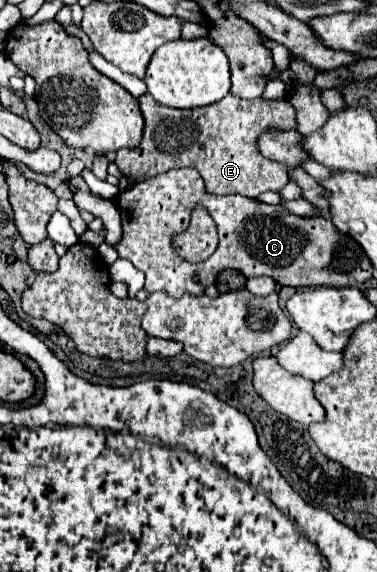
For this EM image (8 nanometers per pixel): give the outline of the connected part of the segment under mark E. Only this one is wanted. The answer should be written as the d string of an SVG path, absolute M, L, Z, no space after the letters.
M151 94L141 96L141 114L145 120L139 148L121 148L115 154L119 172L133 182L147 180L171 168L195 168L205 180L209 194L241 194L255 198L267 190L281 190L289 178L285 164L267 160L259 154L255 142L267 128L295 128L295 110L287 98L281 100L241 100L227 94L219 104L177 110L161 106Z

